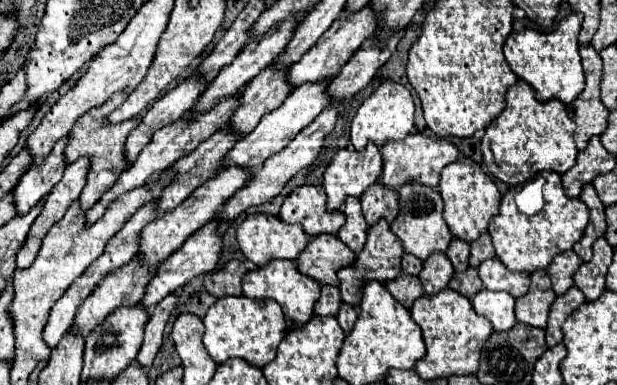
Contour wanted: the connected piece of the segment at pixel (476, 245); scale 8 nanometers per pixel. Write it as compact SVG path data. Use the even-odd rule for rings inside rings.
M482 232L480 238L476 242L470 244L470 266L478 266L482 260L488 260L488 258L494 258L494 248L492 248L492 240L490 240L490 234L488 232Z

